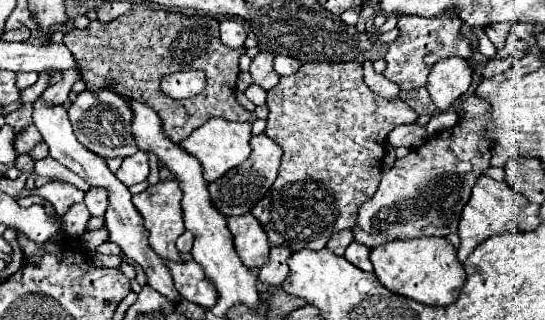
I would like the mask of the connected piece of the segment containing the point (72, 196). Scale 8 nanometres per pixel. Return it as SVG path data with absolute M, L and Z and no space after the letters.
M48 182L48 184L40 186L40 188L34 188L32 192L24 188L20 192L20 198L24 198L24 196L40 196L40 198L48 200L56 208L56 216L58 218L62 218L68 212L68 202L76 204L76 202L84 200L84 192L82 190L78 190L72 184L62 184L62 182Z

